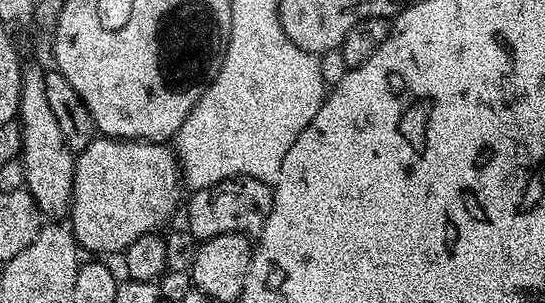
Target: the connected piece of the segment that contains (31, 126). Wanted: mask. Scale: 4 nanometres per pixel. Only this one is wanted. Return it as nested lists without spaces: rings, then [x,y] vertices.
[[[23,121],[21,131],[20,162],[24,169],[26,190],[35,200],[41,214],[48,219],[58,221],[69,214],[71,185],[74,182],[74,153],[64,141],[58,122]]]

